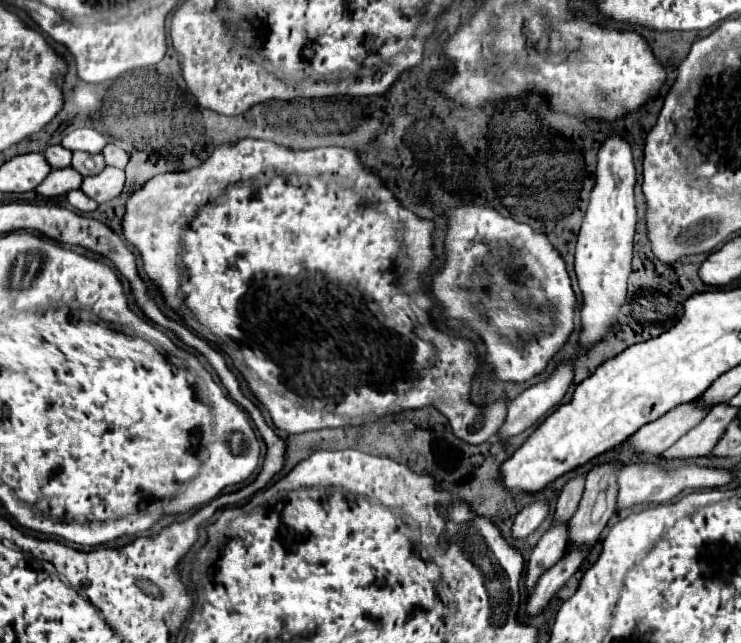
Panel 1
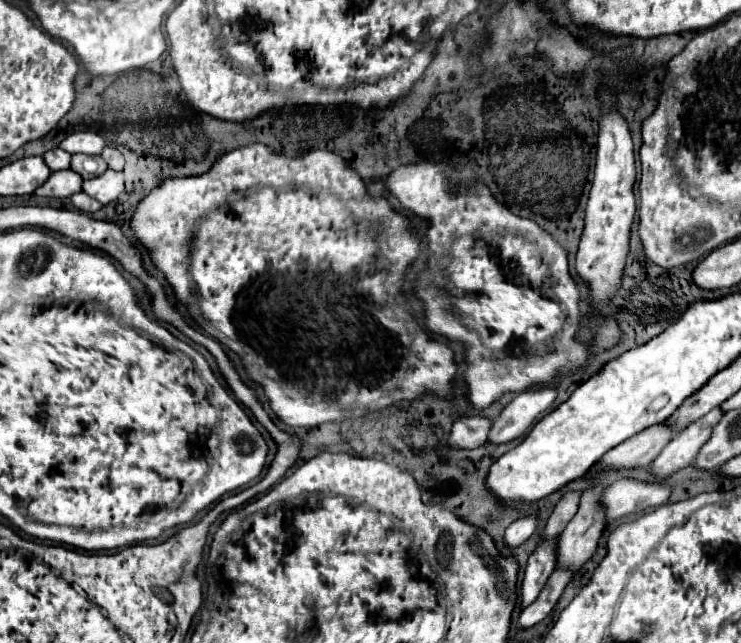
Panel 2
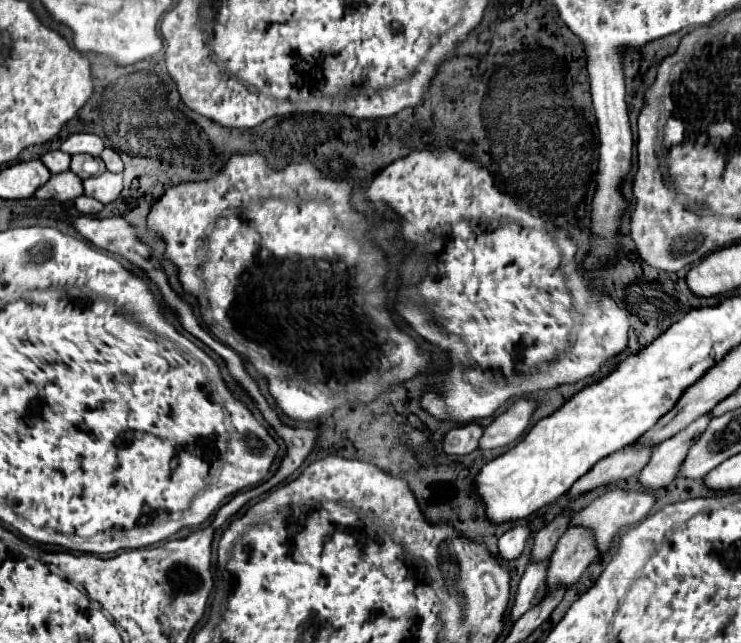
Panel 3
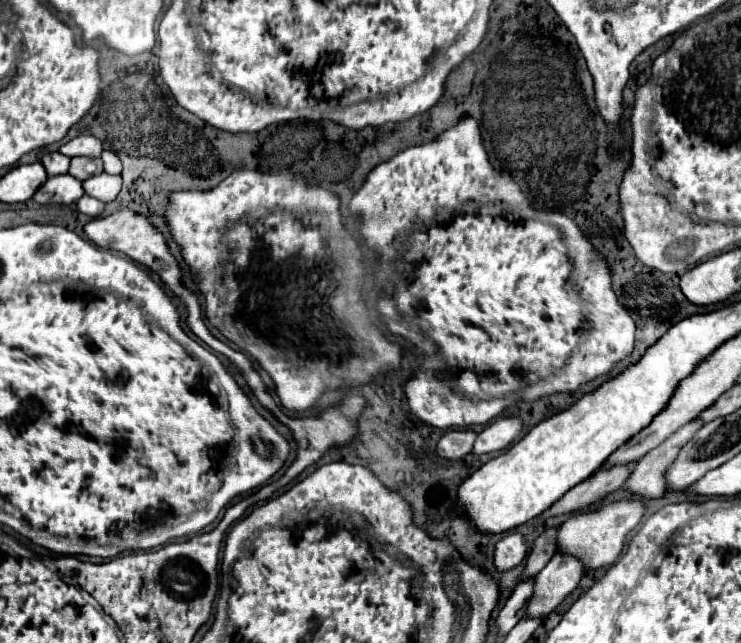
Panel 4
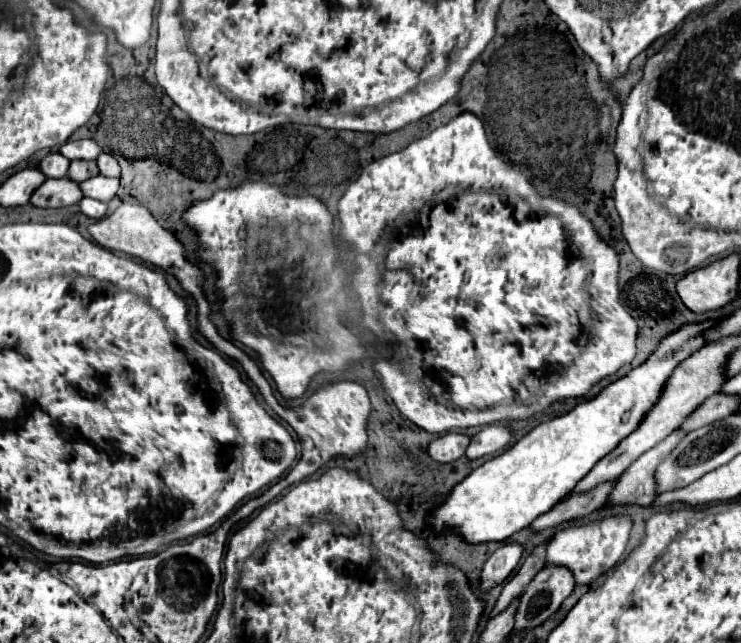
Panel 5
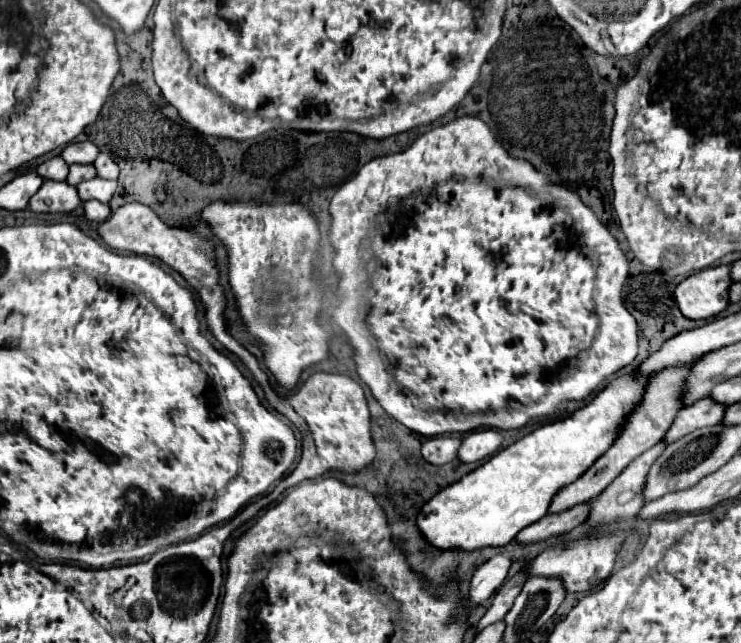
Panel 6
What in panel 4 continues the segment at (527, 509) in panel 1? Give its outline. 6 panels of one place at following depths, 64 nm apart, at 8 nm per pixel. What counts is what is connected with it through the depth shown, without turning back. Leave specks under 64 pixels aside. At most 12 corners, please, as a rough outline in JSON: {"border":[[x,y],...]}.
{"border":[[520,532],[504,536],[496,544],[494,564],[508,570],[526,556]]}

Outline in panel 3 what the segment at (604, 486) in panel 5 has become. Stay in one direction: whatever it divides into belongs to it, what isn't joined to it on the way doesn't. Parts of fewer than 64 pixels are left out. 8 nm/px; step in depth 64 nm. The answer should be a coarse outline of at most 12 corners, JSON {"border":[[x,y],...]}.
{"border":[[638,442],[596,462],[570,488],[582,494],[596,486],[636,476],[654,446]]}

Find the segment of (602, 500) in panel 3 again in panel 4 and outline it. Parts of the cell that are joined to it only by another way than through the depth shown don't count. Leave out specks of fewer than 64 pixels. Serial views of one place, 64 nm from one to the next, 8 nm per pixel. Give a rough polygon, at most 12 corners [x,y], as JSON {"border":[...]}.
{"border":[[622,498],[570,516],[558,550],[586,570],[610,566],[642,520],[644,500]]}

